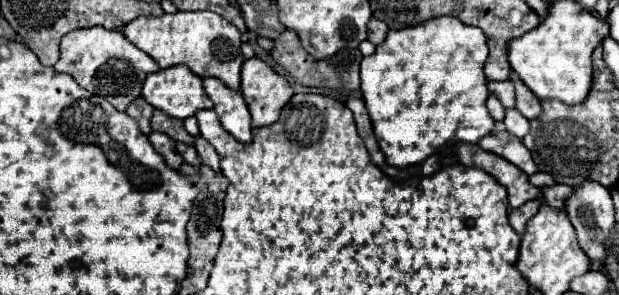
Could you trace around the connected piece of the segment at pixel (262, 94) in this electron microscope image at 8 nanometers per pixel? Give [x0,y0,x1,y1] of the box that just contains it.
[241,57,293,127]

